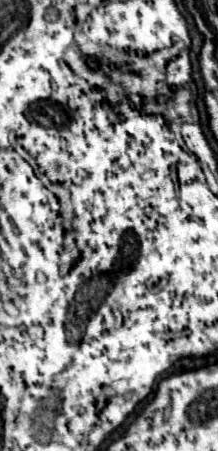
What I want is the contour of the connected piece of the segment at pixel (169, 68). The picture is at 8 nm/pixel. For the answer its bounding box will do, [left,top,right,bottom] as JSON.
[157,50,192,90]

